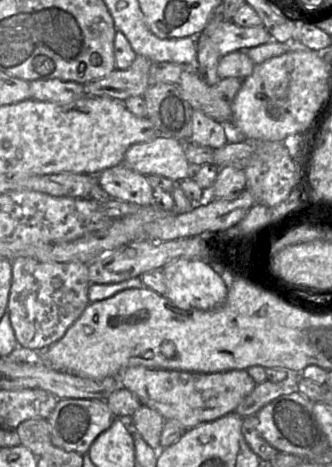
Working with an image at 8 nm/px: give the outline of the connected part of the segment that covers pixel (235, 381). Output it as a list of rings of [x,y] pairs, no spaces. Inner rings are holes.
[[[133,366],[123,370],[119,373],[118,380],[121,387],[135,394],[142,405],[156,410],[165,420],[179,421],[187,430],[234,412],[257,385],[247,370],[194,373],[150,369],[144,366]]]

